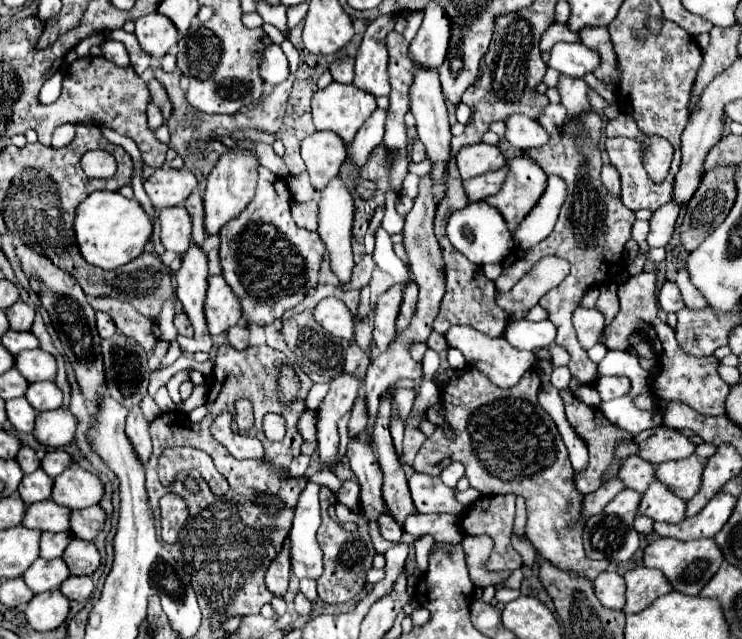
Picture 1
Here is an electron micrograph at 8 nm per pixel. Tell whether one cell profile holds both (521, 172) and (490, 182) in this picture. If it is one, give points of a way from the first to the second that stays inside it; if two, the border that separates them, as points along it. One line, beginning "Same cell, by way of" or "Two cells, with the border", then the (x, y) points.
Two cells, with the border (485, 201), (488, 196), (493, 196), (502, 189), (505, 177), (510, 173), (509, 164)

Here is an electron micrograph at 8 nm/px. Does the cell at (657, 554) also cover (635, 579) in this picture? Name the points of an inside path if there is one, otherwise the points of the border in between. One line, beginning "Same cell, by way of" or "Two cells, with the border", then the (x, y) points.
Two cells, with the border (642, 564), (648, 568), (655, 568), (661, 570), (665, 574), (665, 579), (668, 579), (669, 583), (672, 584), (673, 590)

